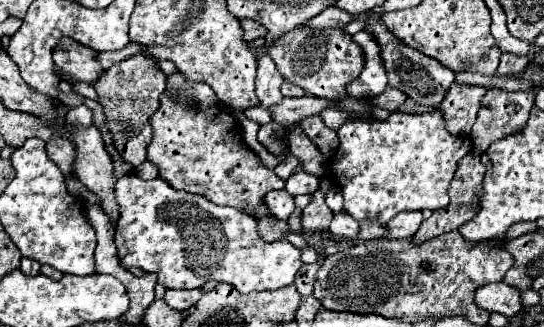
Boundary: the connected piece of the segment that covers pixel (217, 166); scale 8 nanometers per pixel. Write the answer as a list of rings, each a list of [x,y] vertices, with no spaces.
[[[170,92],[162,94],[160,108],[150,116],[154,134],[148,144],[148,162],[158,168],[160,178],[164,178],[172,188],[196,192],[218,206],[234,206],[256,216],[260,222],[258,232],[264,240],[284,238],[284,232],[290,230],[288,222],[274,222],[268,206],[264,204],[264,194],[284,188],[284,180],[268,170],[260,158],[244,146],[242,126],[232,116],[232,110],[224,108],[224,104],[208,110],[184,110],[170,98],[174,98]]]

